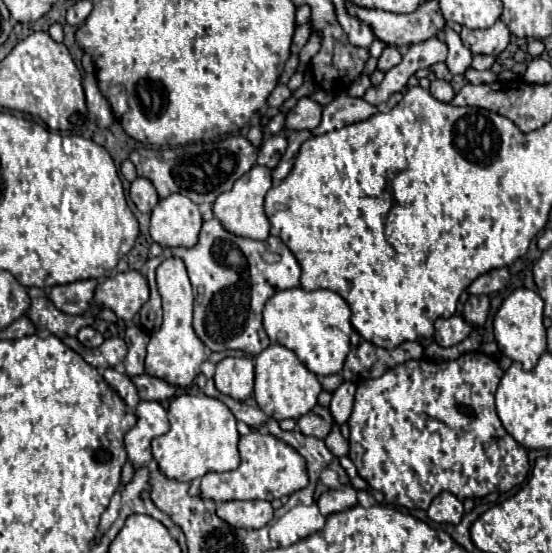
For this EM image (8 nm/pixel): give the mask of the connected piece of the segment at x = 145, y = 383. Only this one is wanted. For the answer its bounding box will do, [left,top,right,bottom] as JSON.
[132,373,174,401]

